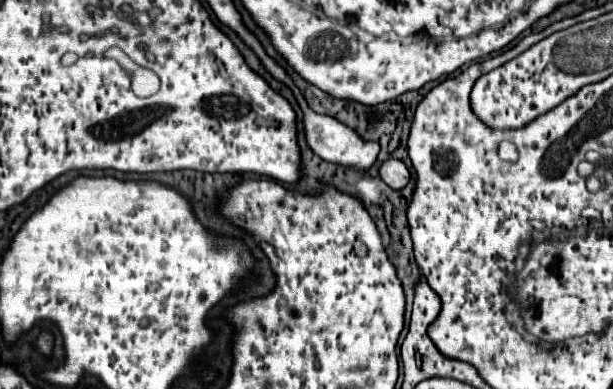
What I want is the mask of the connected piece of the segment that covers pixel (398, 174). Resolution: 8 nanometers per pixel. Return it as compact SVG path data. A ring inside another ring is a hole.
M393 158L381 164L379 174L381 174L381 180L395 190L405 188L411 180L411 172L407 170L407 166L401 160L393 160Z

